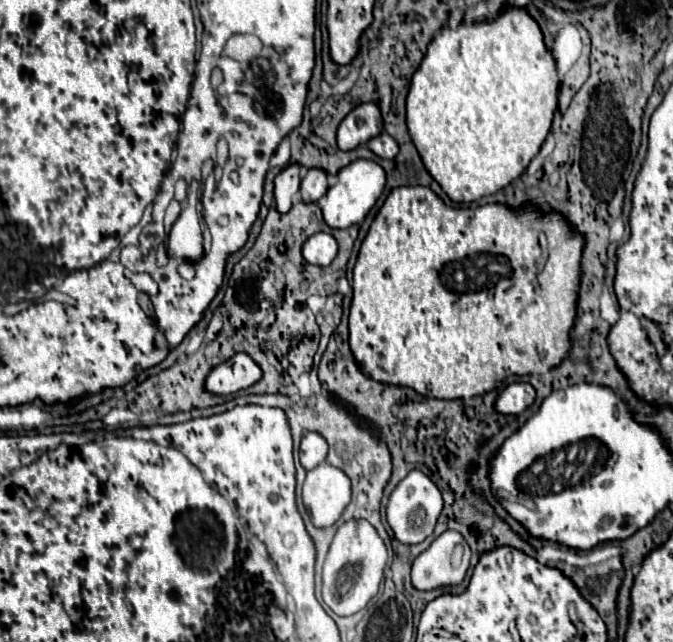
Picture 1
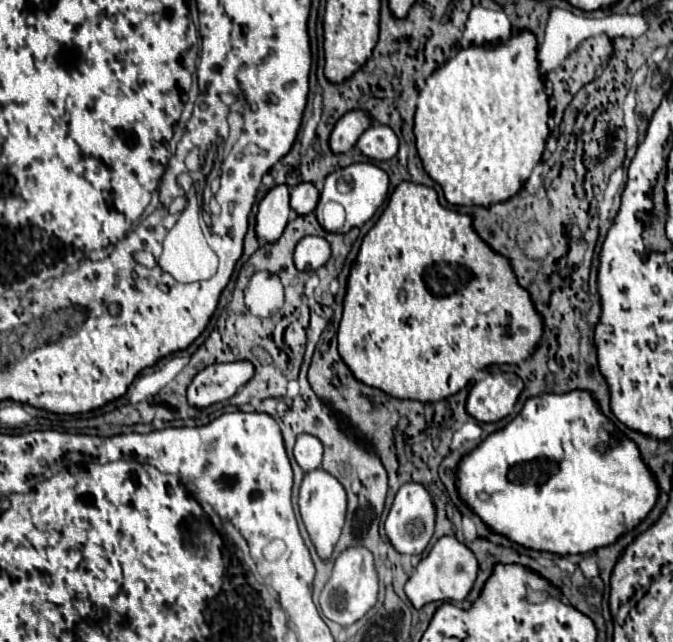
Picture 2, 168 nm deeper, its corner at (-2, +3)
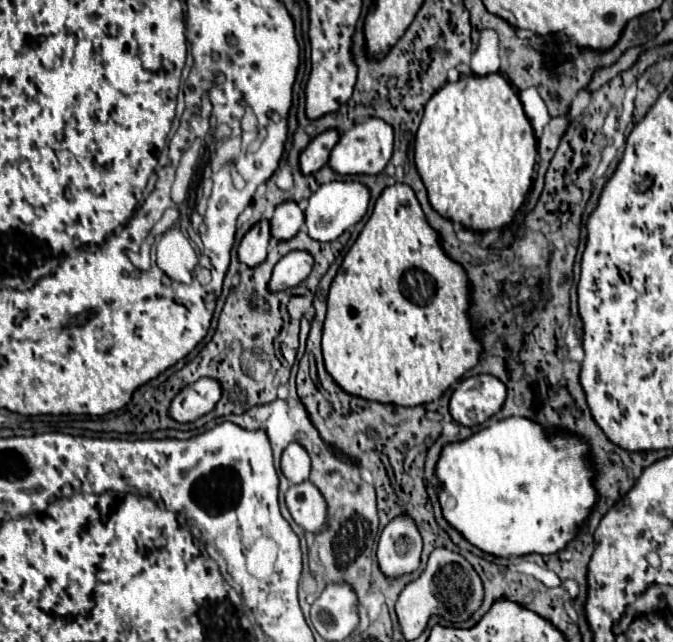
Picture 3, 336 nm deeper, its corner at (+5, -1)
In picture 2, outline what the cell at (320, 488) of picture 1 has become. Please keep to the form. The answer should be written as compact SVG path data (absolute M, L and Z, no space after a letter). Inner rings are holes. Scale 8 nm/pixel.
M316 468L316 470L308 472L302 480L298 506L300 506L302 522L308 530L312 544L316 546L318 554L322 558L330 558L330 552L332 552L336 540L340 538L340 530L342 530L344 518L346 518L346 490L344 490L344 486L332 474L328 474L324 468Z

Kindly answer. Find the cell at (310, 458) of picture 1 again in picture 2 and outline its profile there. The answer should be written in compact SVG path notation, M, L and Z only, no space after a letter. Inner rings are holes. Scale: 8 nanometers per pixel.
M300 434L294 446L294 458L304 472L312 472L322 462L322 442L312 434Z

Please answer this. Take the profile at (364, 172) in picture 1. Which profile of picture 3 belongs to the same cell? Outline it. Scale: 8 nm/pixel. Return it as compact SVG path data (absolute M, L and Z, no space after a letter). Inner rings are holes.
M329 182L317 188L317 192L313 192L313 196L307 202L305 208L305 224L307 224L307 232L313 240L317 242L331 242L335 238L339 238L347 228L355 226L367 212L369 206L369 190L359 184L359 182ZM319 220L323 220L323 226L317 226Z

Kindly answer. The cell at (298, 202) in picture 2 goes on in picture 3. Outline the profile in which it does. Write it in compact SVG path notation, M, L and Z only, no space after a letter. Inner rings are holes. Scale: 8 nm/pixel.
M283 202L275 208L269 226L271 226L271 238L275 242L279 240L291 240L301 228L303 228L305 216L299 210L295 202Z

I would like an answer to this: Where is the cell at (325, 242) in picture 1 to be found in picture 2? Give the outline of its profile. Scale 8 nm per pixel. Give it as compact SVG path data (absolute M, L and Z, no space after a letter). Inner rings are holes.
M304 236L296 244L294 264L298 270L316 270L330 258L330 242L322 236Z

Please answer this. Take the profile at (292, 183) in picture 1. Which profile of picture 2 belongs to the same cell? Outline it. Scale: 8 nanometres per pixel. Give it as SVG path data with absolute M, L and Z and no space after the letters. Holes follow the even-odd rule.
M278 184L266 192L258 206L256 234L260 242L276 242L284 232L290 216L290 188Z

